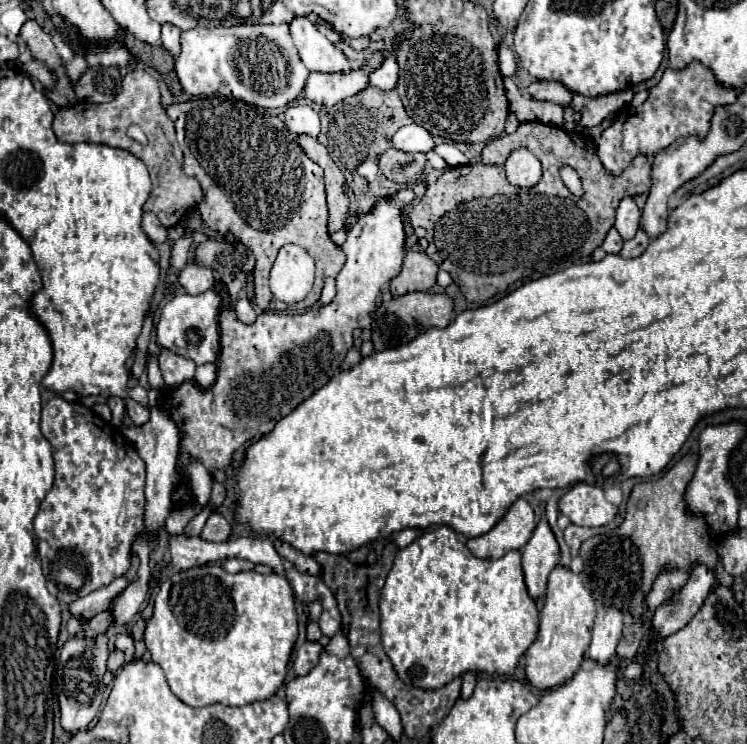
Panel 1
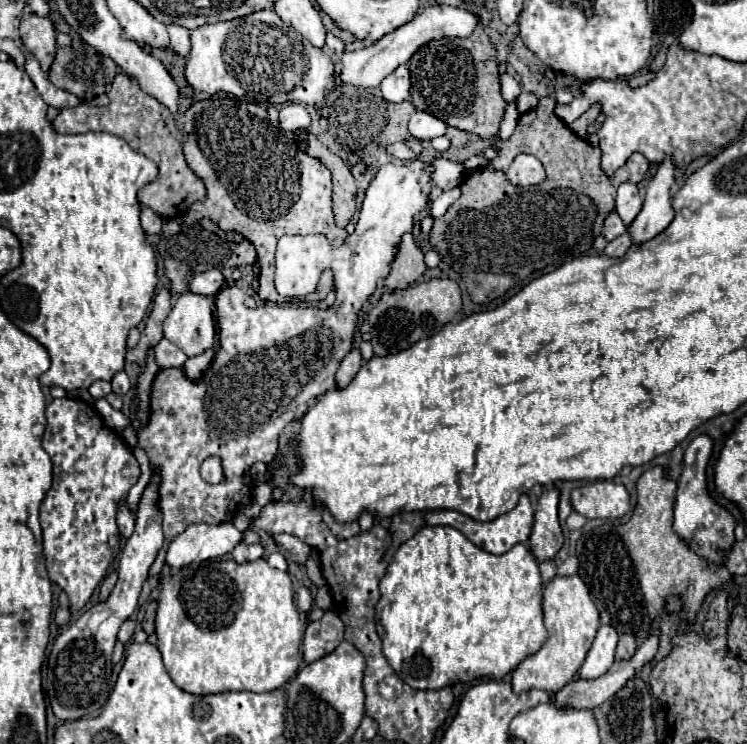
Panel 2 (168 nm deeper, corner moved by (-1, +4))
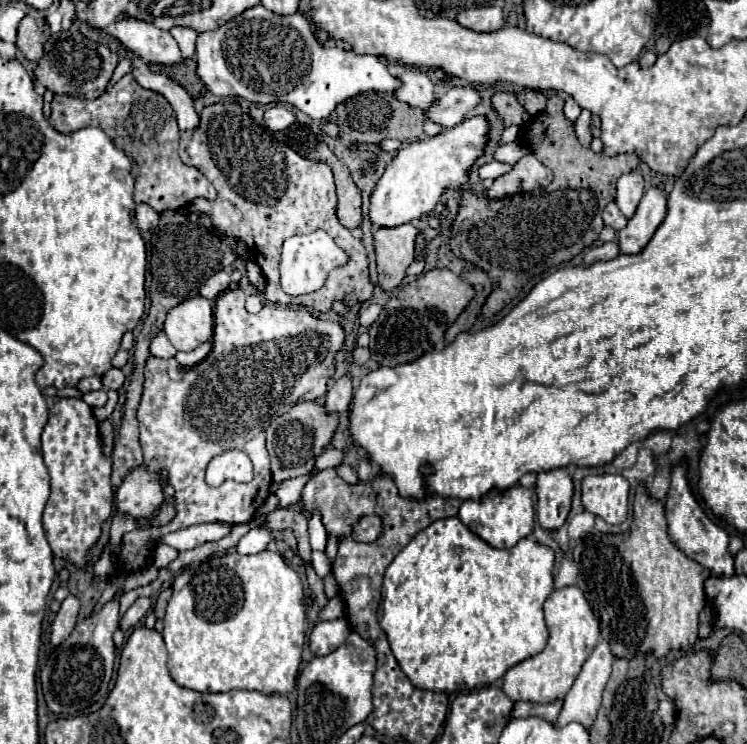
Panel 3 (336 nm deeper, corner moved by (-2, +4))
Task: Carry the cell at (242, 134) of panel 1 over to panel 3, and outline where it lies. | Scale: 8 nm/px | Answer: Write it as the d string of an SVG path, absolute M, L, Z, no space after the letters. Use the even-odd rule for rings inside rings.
M218 102L206 106L200 112L198 128L180 136L180 158L184 164L196 166L218 188L218 198L214 202L196 198L188 206L190 212L210 214L212 226L218 232L246 242L256 258L254 262L262 268L268 282L262 292L268 302L304 304L320 312L328 312L334 300L352 306L356 302L366 302L372 296L374 288L368 280L366 250L362 242L356 240L336 218L334 178L328 164L302 158L290 146L278 142L274 134L254 122L254 118L238 102ZM318 228L328 230L336 244L348 252L350 261L338 268L348 268L350 274L328 276L318 292L290 298L282 292L278 278L282 242L288 236L314 232Z

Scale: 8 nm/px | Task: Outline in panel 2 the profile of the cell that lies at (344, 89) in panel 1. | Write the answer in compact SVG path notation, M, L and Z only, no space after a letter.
M431 6L431 8L425 8L411 22L407 22L403 28L397 28L395 32L383 36L379 42L375 42L371 46L365 46L361 50L355 50L355 52L345 52L343 58L337 64L339 80L343 84L375 88L397 66L407 64L411 60L411 56L421 46L425 46L427 42L441 40L441 38L455 38L455 36L457 38L467 38L467 36L471 36L471 32L475 30L477 24L479 24L479 16L469 12L469 10L461 10L461 8L453 8L453 6Z

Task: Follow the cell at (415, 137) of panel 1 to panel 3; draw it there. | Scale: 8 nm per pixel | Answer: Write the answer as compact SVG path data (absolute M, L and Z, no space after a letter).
M450 88L444 96L436 98L430 104L426 118L448 130L460 124L466 112L470 112L478 102L480 96L474 88Z

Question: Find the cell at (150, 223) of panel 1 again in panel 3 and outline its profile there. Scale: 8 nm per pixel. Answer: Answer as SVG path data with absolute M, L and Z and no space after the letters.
M138 204L136 206L136 224L142 232L156 228L158 226L158 212L152 210L148 204Z

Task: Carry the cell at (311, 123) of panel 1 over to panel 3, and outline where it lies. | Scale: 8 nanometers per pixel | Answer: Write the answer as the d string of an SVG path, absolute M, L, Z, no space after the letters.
M272 106L264 112L264 122L270 130L286 130L296 122L296 116L288 106Z

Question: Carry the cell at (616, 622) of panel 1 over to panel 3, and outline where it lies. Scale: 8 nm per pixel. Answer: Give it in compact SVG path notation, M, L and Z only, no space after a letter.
M598 642L594 652L584 662L574 686L564 698L564 708L556 720L556 726L564 726L570 722L580 722L586 728L592 726L596 710L600 706L602 690L610 678L612 662L614 656L608 648L608 642Z

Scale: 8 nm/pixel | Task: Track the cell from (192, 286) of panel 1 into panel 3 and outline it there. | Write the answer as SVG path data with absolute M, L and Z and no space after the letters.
M220 270L220 272L216 272L214 276L210 276L210 278L204 282L204 286L200 288L200 294L202 294L204 298L208 298L208 300L214 300L220 292L228 290L228 284L230 284L230 276L228 276L224 270Z

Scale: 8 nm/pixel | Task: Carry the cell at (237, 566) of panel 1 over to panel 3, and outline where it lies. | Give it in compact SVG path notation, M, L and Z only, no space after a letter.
M254 528L254 530L250 530L250 532L238 542L236 552L238 552L238 554L256 554L256 552L262 552L262 550L266 550L270 538L272 538L272 534L266 532L264 528Z

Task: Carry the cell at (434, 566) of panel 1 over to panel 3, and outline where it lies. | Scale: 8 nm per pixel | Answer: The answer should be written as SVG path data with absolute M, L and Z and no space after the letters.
M444 518L444 520L436 520L432 522L428 528L424 528L424 532L418 532L408 546L404 546L398 556L394 558L394 562L386 568L384 574L384 584L382 584L382 610L380 610L380 626L384 628L392 654L400 664L400 670L408 676L408 680L422 690L434 690L434 692L466 692L472 688L482 688L488 686L492 682L496 682L498 678L502 678L512 666L516 666L518 662L538 654L544 650L546 640L548 640L548 630L544 624L544 614L542 614L542 604L548 598L548 594L554 590L552 584L552 568L554 568L554 552L546 546L540 546L538 542L532 542L530 538L522 538L514 548L504 548L504 550L496 550L492 546L488 546L482 538L478 538L476 534L472 534L458 518Z

